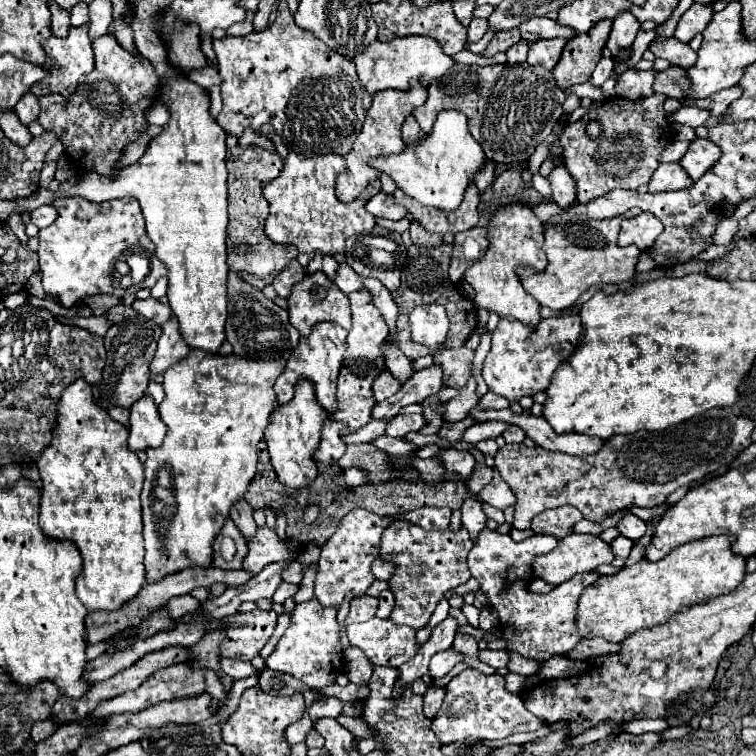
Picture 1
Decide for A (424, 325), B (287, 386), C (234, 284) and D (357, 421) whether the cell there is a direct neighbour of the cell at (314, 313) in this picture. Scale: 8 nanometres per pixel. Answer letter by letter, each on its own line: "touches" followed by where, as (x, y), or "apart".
A: apart
B: touches (325, 321)
C: touches (290, 322)
D: touches (350, 312)

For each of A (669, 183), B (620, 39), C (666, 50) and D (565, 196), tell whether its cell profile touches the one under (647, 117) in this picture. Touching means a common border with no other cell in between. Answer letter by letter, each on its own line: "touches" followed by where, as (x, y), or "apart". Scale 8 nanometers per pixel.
A: touches (652, 173)
B: apart
C: apart
D: touches (574, 182)

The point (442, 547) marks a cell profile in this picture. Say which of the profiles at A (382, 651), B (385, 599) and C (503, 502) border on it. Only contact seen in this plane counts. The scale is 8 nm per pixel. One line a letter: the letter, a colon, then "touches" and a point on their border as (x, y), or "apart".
A: touches (401, 624)
B: touches (394, 601)
C: apart

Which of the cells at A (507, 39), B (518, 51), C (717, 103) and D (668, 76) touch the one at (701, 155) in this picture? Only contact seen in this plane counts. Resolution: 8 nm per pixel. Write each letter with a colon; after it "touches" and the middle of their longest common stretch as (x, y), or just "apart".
A: apart
B: apart
C: apart
D: apart

